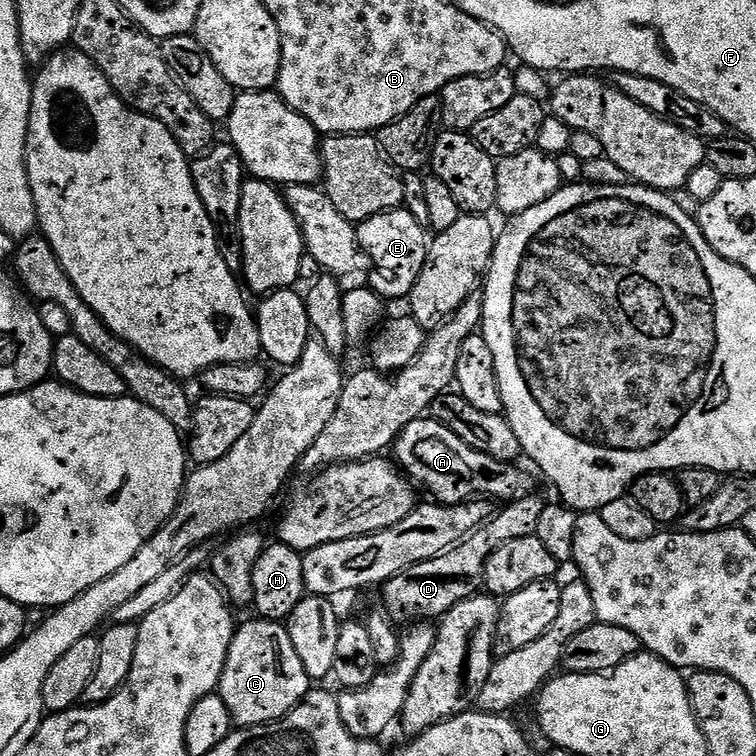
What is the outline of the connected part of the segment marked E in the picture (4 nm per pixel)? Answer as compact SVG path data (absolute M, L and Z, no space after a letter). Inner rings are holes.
M397 210L383 212L374 218L364 220L357 227L356 233L362 250L366 250L372 263L372 291L388 302L403 301L414 290L414 282L418 282L418 274L422 274L422 266L426 262L430 236L425 225L420 224L418 218L414 218L414 214Z

